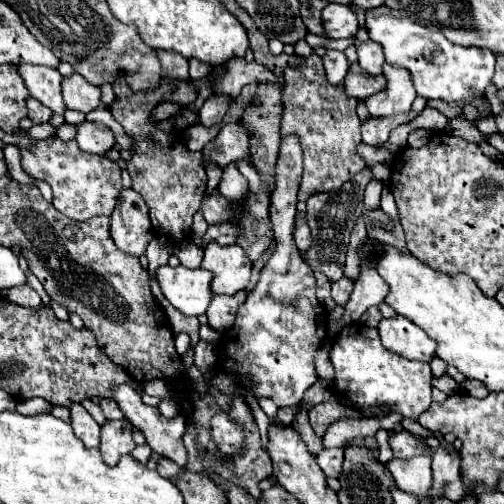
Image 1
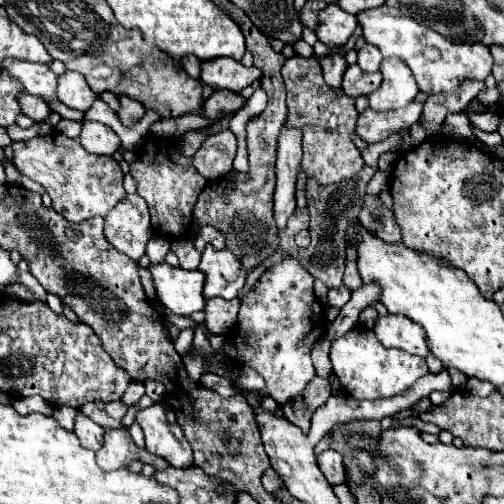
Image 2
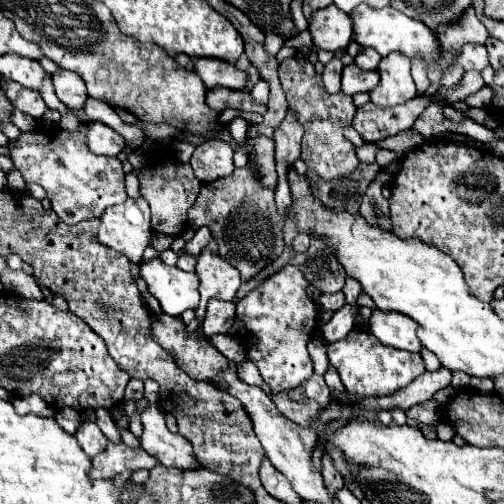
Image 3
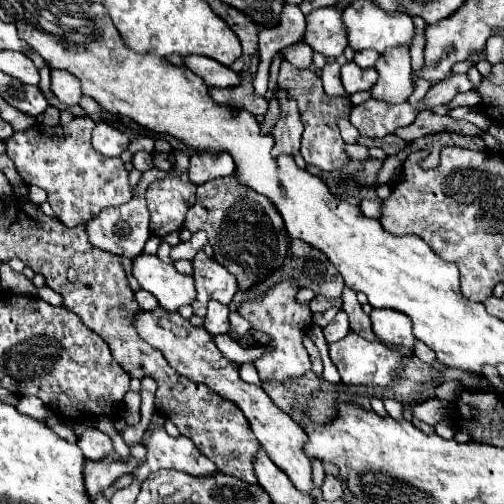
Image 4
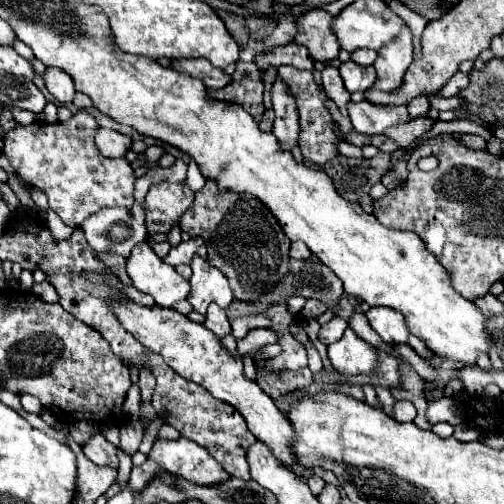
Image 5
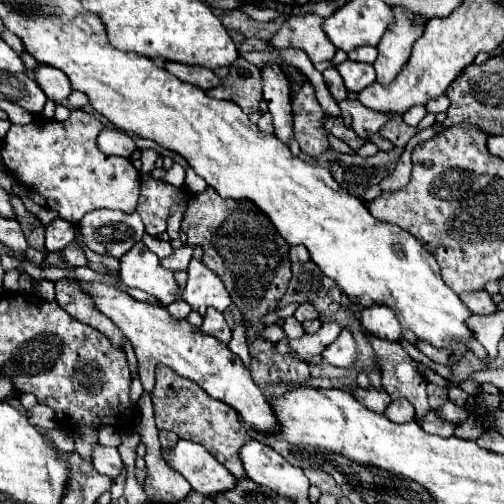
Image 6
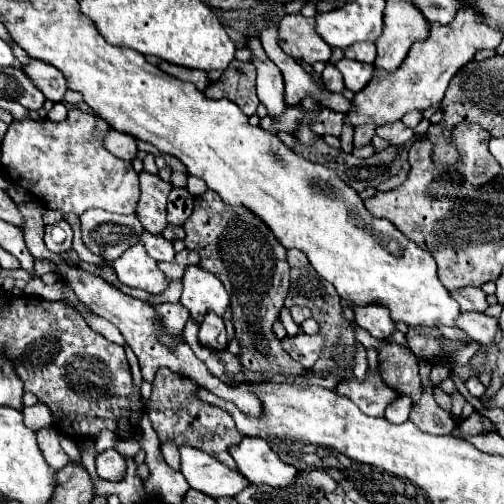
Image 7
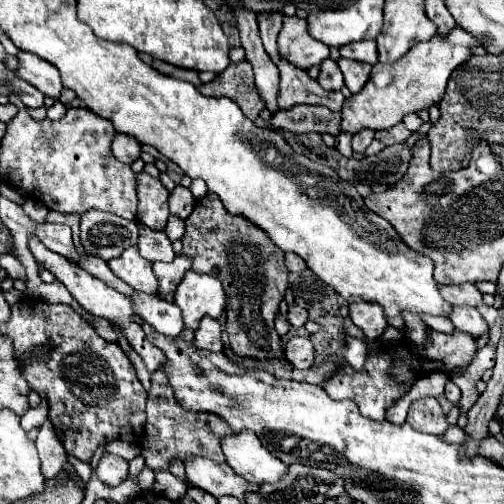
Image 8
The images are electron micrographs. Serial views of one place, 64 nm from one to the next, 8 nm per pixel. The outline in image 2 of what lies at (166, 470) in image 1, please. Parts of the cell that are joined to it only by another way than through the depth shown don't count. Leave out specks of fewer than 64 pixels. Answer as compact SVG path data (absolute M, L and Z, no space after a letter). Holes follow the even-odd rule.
M126 426L106 432L106 446L102 446L96 452L96 462L102 470L118 470L124 464L130 464L132 460L136 459L141 459L143 463L152 465L156 470L165 470L170 467L163 458L153 454L152 461L150 452L138 448L134 444L132 436L128 434ZM145 455L148 455L148 460L151 461L146 461Z

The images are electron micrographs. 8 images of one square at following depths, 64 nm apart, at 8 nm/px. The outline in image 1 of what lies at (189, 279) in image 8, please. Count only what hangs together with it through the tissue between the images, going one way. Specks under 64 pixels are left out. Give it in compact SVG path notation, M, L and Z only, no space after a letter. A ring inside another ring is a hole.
M210 242L204 250L202 268L214 274L212 292L228 296L232 296L232 292L244 290L252 274L252 262L248 260L244 248L238 244L220 246L216 242Z

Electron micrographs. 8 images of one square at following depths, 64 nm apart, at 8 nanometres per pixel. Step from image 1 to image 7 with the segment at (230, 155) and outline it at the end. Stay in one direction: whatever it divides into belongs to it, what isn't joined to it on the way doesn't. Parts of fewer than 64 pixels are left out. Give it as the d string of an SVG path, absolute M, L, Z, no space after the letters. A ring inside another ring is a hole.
M188 176L188 192L192 196L202 196L208 188L206 188L206 182L202 178L196 178L196 176Z

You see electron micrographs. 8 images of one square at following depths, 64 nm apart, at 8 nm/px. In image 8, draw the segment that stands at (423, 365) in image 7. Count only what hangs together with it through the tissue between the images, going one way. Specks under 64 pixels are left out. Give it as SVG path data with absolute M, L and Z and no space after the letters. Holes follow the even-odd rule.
M434 397L420 398L416 402L412 402L410 410L408 410L408 418L406 422L426 434L438 434L442 436L448 430L448 422L446 422L446 414L442 412L438 400Z

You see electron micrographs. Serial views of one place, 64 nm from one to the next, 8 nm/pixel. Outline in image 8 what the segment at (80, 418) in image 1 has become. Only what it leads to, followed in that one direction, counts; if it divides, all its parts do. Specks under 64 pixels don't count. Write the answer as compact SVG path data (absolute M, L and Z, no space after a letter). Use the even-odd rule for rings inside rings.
M104 454L96 468L98 478L108 486L118 486L128 476L128 462L116 454Z

